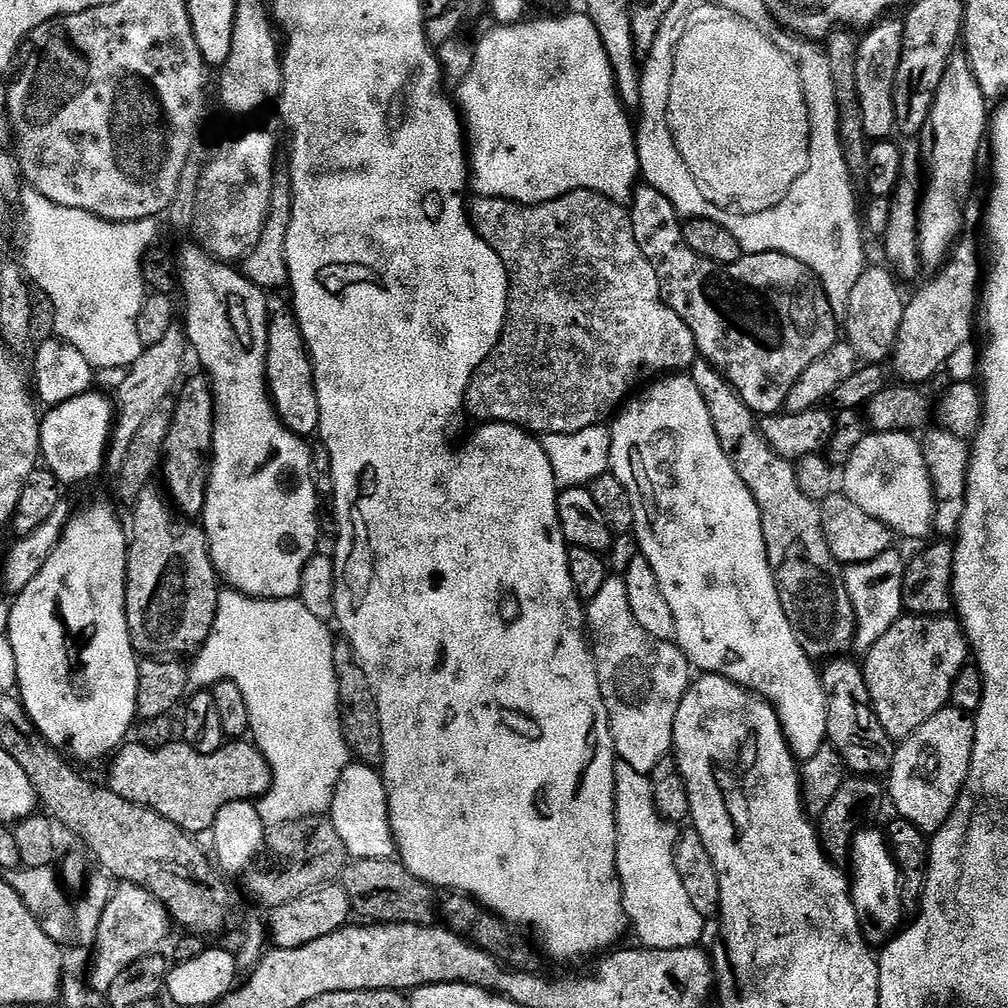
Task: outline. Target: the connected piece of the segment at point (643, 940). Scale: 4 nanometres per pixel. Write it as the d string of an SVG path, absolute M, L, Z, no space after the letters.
M623 762L615 765L616 769L616 878L618 881L618 891L622 901L622 911L626 917L630 928L636 931L636 936L641 945L645 948L657 948L658 950L670 950L671 948L690 948L699 945L700 940L700 920L701 913L692 909L692 903L689 902L688 896L684 893L684 887L680 884L680 879L676 874L676 868L672 864L672 849L678 839L677 833L672 833L667 823L662 819L656 810L656 805L652 798L652 781L643 772L636 772L629 765Z

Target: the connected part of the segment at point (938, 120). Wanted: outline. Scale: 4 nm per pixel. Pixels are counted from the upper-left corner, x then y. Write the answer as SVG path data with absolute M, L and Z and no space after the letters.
M949 63L934 88L936 101L930 105L932 128L932 188L923 189L919 201L918 248L923 252L947 253L960 232L960 192L970 180L972 163L980 152L980 139L985 139L989 109L984 109L986 97L972 76L967 63Z

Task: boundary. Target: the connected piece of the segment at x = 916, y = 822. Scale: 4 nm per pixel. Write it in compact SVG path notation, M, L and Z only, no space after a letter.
M945 706L930 717L930 719L922 726L918 726L918 730L914 730L909 736L905 736L903 740L899 741L896 753L891 753L890 767L887 769L886 777L888 776L888 788L886 784L886 796L892 799L892 804L896 807L895 815L901 820L909 820L914 827L920 829L925 834L935 834L941 826L948 821L949 814L956 808L956 799L959 798L960 793L965 791L966 781L968 779L968 767L972 761L972 729L974 727L973 721L969 719L965 713L960 712L957 708Z

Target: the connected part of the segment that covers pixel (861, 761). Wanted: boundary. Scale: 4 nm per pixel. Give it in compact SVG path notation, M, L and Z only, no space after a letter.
M832 658L822 668L819 677L820 685L824 687L824 709L826 710L826 740L833 752L840 757L840 763L849 773L857 777L875 777L876 772L883 773L886 768L886 752L880 743L886 740L884 730L876 721L871 707L866 703L865 697L852 683L857 683L862 668L859 663L852 660Z

